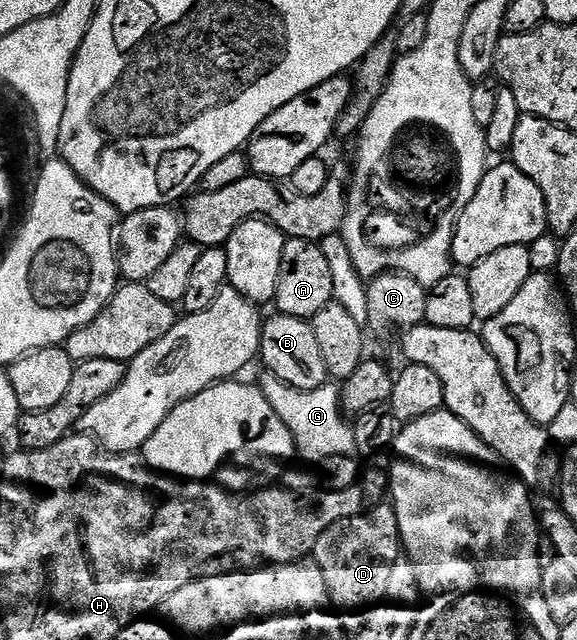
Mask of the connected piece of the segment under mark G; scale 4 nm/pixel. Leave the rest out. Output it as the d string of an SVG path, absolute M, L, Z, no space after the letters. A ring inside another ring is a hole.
M264 372L262 376L263 378L258 378L258 387L265 395L265 399L269 399L269 407L277 411L281 423L289 427L289 435L293 435L296 454L304 462L321 463L338 453L355 453L352 422L348 414L343 412L343 401L339 397L339 389L334 384L328 383L322 389L313 391L301 391L289 387L289 383L277 379L271 373Z

